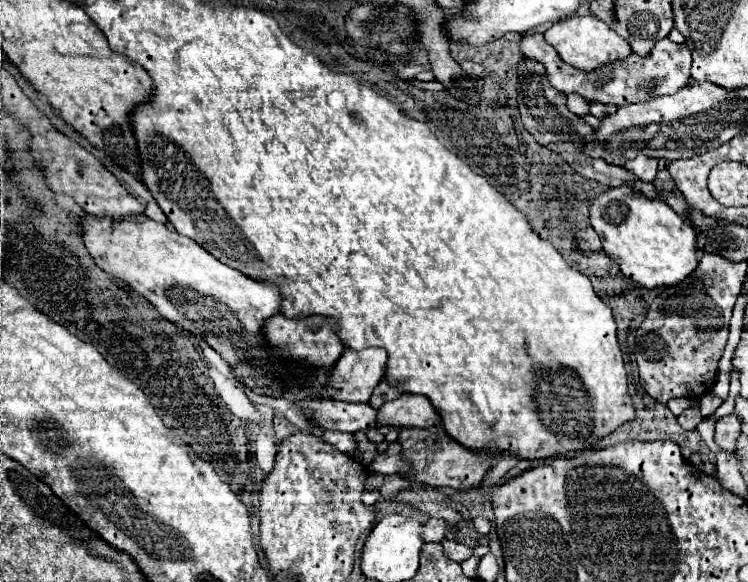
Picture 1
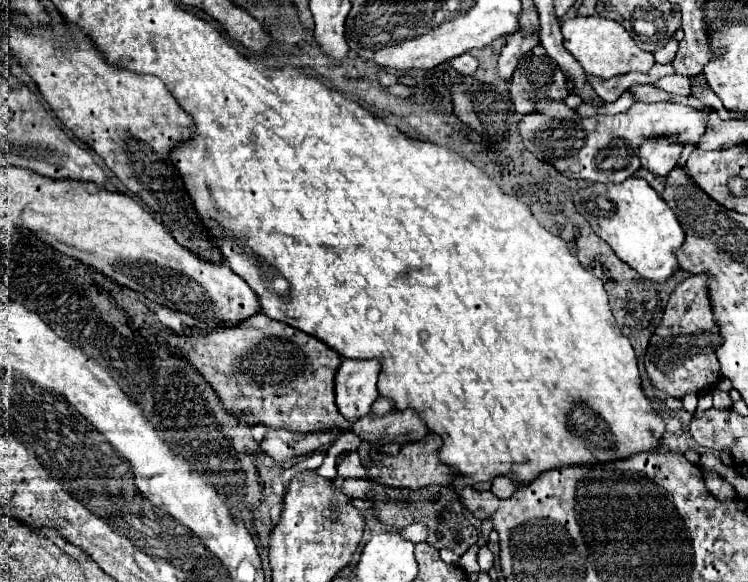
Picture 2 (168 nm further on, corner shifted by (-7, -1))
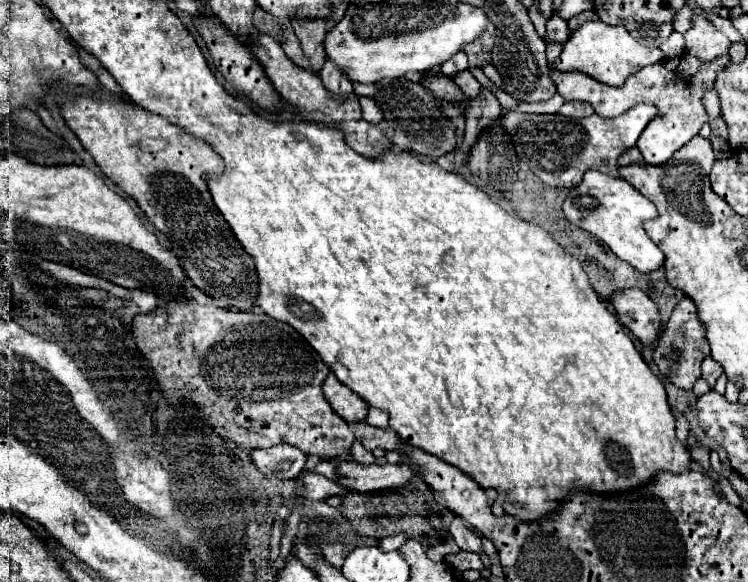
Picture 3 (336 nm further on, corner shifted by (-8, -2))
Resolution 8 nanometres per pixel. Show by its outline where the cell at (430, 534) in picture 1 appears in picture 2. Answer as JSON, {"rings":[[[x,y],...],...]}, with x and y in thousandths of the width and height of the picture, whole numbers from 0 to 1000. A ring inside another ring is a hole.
{"rings":[[[557,897],[557,900],[549,900],[539,911],[539,921],[549,931],[568,931],[571,928],[571,918],[574,918],[574,907],[566,900],[566,897]]]}

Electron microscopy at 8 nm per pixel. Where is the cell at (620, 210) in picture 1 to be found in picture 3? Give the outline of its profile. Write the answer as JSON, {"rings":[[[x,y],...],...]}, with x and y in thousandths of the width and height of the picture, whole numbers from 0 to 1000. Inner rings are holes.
{"rings":[[[789,294],[781,301],[778,314],[759,332],[757,345],[751,349],[751,363],[765,387],[786,400],[794,400],[802,414],[807,414],[818,428],[821,438],[826,438],[832,448],[842,452],[853,466],[869,469],[885,459],[888,435],[861,397],[861,380],[866,373],[877,373],[877,356],[872,345],[856,335],[840,311]]]}

